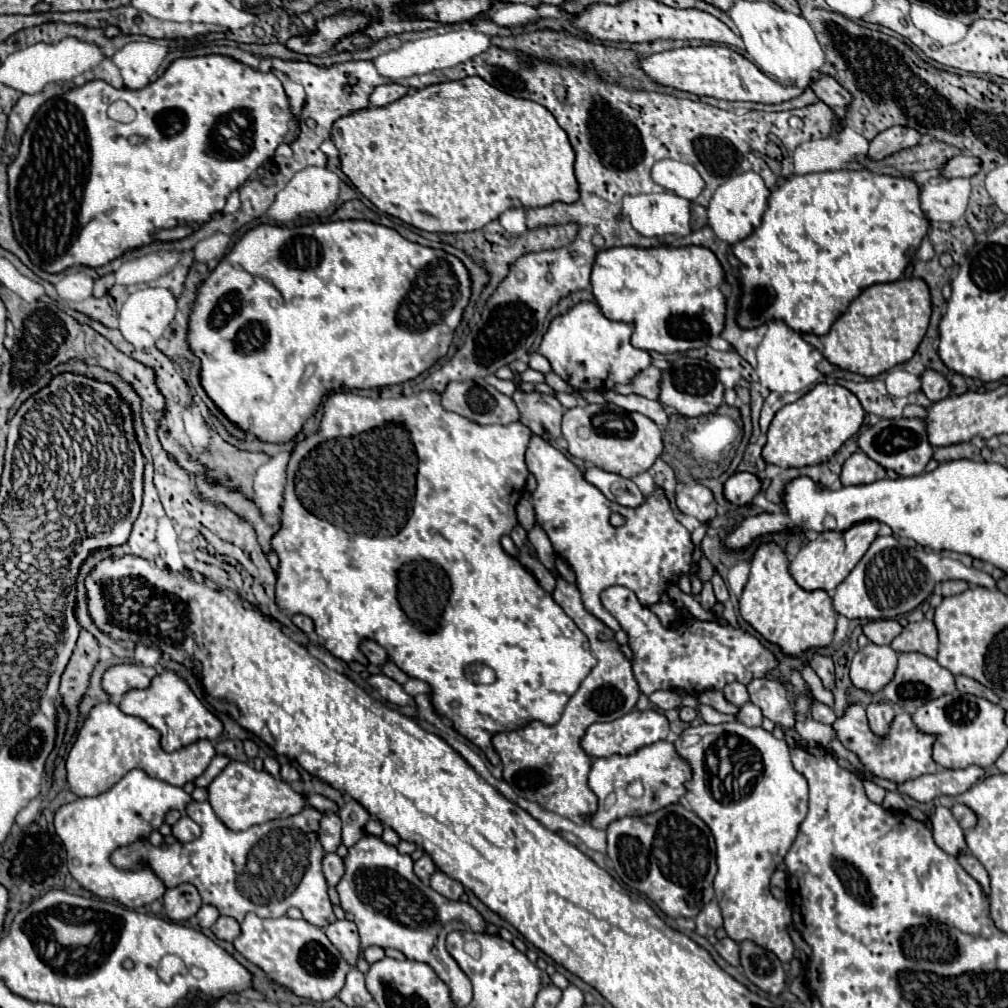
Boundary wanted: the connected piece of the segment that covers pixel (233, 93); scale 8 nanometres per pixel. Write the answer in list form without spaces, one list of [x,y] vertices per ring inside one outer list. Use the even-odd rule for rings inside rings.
[[[209,54],[209,56],[193,56],[193,58],[177,58],[171,62],[171,66],[159,76],[155,82],[147,84],[145,88],[139,90],[129,90],[129,88],[113,88],[111,84],[103,80],[93,80],[87,82],[85,86],[73,88],[61,96],[55,96],[47,100],[37,114],[33,116],[31,124],[27,126],[23,134],[23,142],[19,148],[17,158],[9,166],[9,204],[11,204],[11,218],[13,218],[13,230],[15,238],[19,244],[27,250],[29,258],[33,264],[41,266],[47,272],[63,272],[69,266],[103,266],[111,262],[113,258],[121,256],[123,252],[139,246],[147,246],[149,238],[153,238],[159,230],[163,228],[173,228],[173,226],[199,226],[207,222],[215,212],[221,212],[225,206],[227,196],[237,190],[245,180],[251,178],[251,174],[267,162],[275,148],[283,142],[293,142],[297,138],[299,130],[299,120],[293,116],[289,98],[283,90],[281,80],[273,72],[259,72],[249,66],[245,66],[239,60],[233,60],[229,56],[219,56],[219,54]],[[115,100],[125,100],[129,106],[135,108],[137,118],[129,124],[115,122],[107,116],[107,108]]]

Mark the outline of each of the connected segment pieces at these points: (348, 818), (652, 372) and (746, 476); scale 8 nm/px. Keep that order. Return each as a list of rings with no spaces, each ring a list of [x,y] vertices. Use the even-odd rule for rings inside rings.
[[[345,798],[345,806],[339,812],[339,818],[343,822],[343,844],[349,848],[353,842],[357,842],[365,834],[365,824],[369,822],[371,814],[353,798]]]
[[[649,366],[647,370],[639,372],[631,384],[615,386],[615,390],[621,394],[639,394],[649,400],[657,400],[661,390],[661,370],[657,366]]]
[[[737,472],[725,482],[725,498],[735,504],[743,506],[749,504],[761,492],[761,478],[751,472]]]

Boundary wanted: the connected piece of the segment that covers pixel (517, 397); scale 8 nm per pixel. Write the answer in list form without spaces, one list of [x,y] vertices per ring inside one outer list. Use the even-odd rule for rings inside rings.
[[[515,390],[513,400],[521,412],[521,422],[531,428],[533,434],[555,440],[561,436],[561,418],[565,408],[555,396],[541,394],[541,392],[523,392]]]

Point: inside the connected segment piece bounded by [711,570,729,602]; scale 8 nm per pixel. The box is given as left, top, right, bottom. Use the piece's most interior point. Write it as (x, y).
(719, 586)

